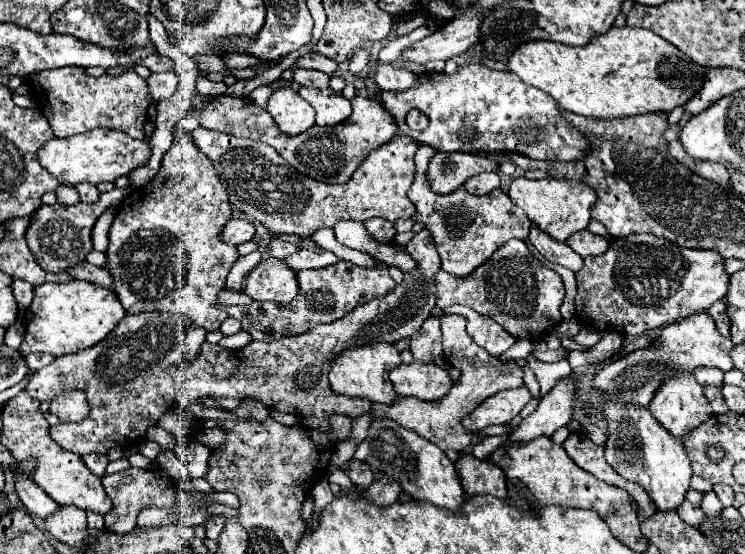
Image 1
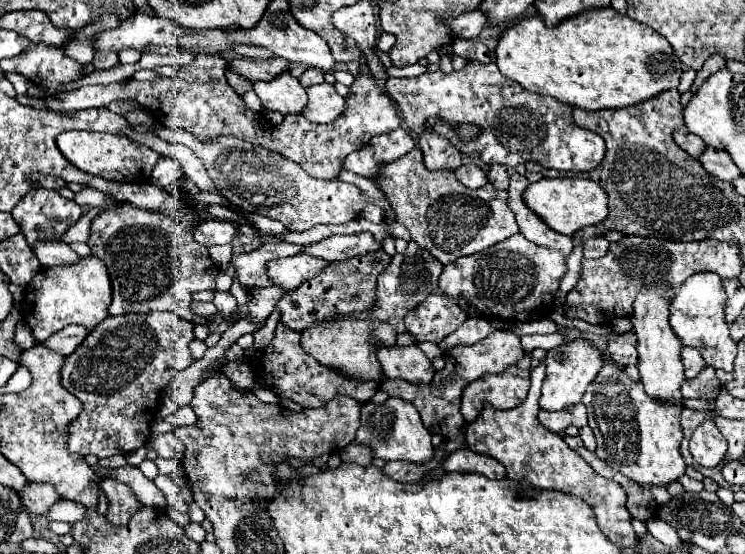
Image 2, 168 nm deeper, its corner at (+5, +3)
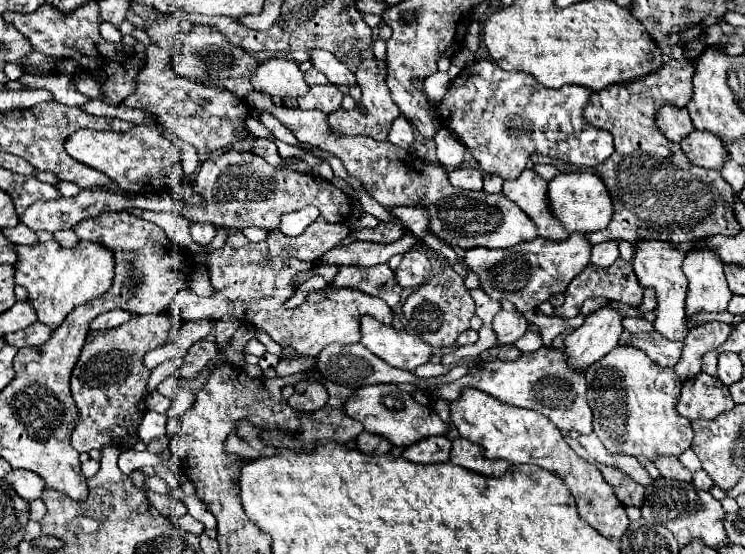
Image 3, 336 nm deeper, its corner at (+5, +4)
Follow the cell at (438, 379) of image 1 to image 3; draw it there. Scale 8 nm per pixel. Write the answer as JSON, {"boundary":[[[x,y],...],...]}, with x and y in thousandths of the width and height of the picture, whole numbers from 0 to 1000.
{"boundary":[[[498,570],[485,574],[485,621],[519,657],[541,668],[557,668],[579,643],[579,625],[549,603],[546,596],[530,596],[528,588],[509,585]]]}

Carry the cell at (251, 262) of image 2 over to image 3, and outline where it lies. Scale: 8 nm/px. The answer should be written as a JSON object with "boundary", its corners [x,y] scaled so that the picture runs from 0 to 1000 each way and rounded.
{"boundary":[[[431,394],[417,401],[399,430],[388,430],[374,415],[364,415],[353,437],[340,440],[323,419],[315,419],[305,430],[297,451],[289,451],[278,462],[278,487],[289,531],[270,538],[251,520],[238,531],[238,563],[246,578],[294,578],[307,567],[310,549],[310,570],[315,570],[323,588],[353,596],[377,628],[388,625],[415,643],[426,643],[428,632],[444,617],[477,621],[485,614],[482,578],[487,567],[503,570],[514,585],[525,585],[525,556],[506,534],[493,534],[477,520],[439,516],[434,523],[417,523],[404,552],[391,560],[383,556],[383,545],[399,527],[399,516],[391,513],[399,495],[415,491],[426,462],[434,462],[434,448],[444,448],[444,437],[458,437],[466,422],[466,404],[439,404],[439,397]]]}

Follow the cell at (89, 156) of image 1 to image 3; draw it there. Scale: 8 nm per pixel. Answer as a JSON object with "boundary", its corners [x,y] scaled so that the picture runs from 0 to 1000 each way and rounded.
{"boundary":[[[208,224],[176,231],[176,238],[149,238],[149,235],[103,235],[87,256],[87,271],[103,292],[138,310],[149,321],[165,347],[173,350],[208,350],[224,339],[240,336],[246,329],[246,300],[240,267],[219,249]]]}

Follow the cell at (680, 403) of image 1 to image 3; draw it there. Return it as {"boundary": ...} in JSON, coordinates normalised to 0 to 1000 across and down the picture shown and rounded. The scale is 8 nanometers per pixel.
{"boundary":[[[855,433],[852,437],[850,487],[852,487],[852,498],[855,498],[860,520],[879,520],[882,578],[877,588],[895,614],[917,614],[922,606],[922,592],[919,592],[922,502],[914,487],[917,466],[919,466],[919,458],[911,451],[911,444],[903,437],[895,437],[895,433]]]}

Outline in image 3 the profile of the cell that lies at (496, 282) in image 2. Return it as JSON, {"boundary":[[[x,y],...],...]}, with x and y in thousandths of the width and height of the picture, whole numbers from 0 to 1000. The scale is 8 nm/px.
{"boundary":[[[769,419],[753,437],[718,430],[681,451],[659,451],[646,444],[630,448],[624,451],[624,473],[646,502],[648,527],[654,527],[662,542],[678,538],[689,545],[694,560],[707,563],[737,542],[742,531],[758,527],[764,509],[791,477],[793,448],[796,444],[783,419]]]}

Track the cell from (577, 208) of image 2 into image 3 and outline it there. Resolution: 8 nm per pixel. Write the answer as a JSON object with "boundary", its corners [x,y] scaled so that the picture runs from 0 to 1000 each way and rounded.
{"boundary":[[[769,310],[769,314],[750,314],[737,329],[737,368],[742,386],[756,401],[758,415],[766,419],[799,419],[815,412],[823,390],[820,354],[796,310]]]}

